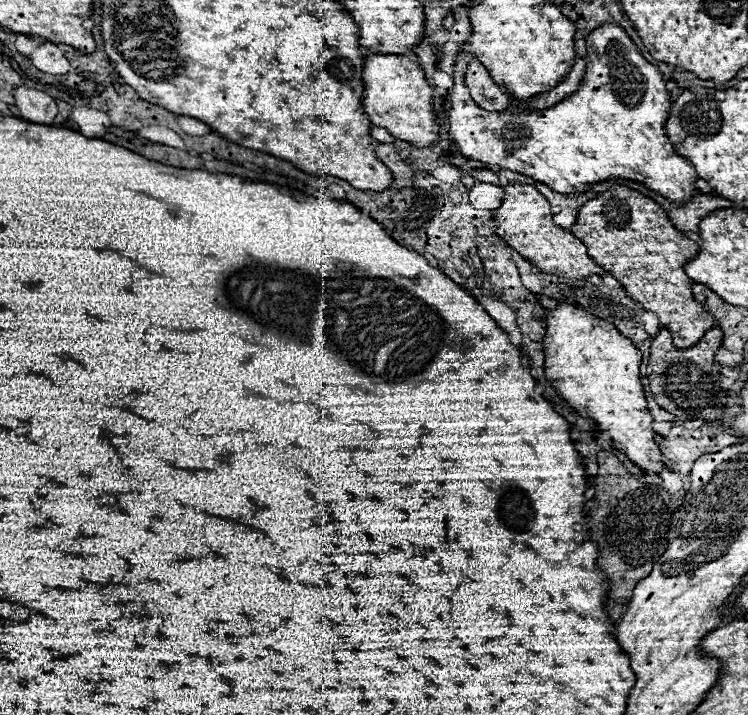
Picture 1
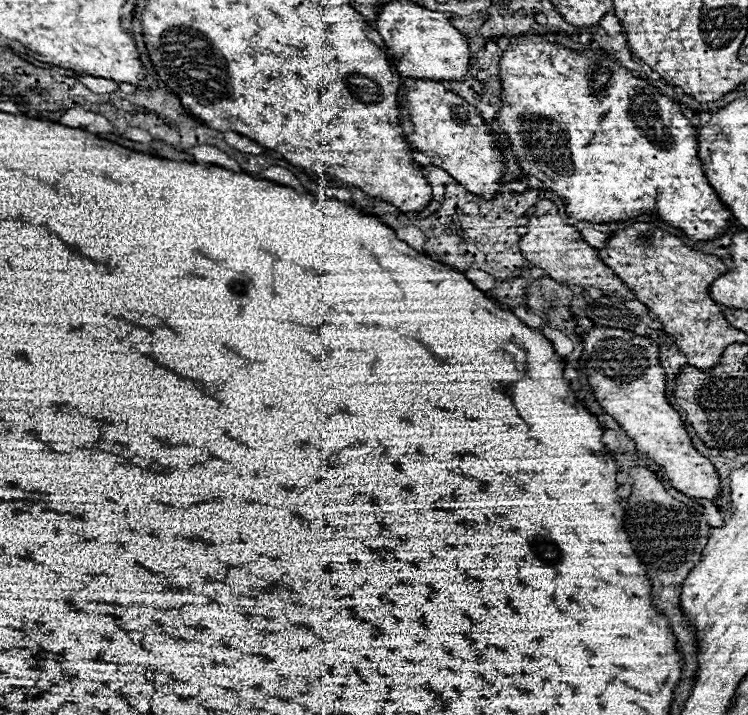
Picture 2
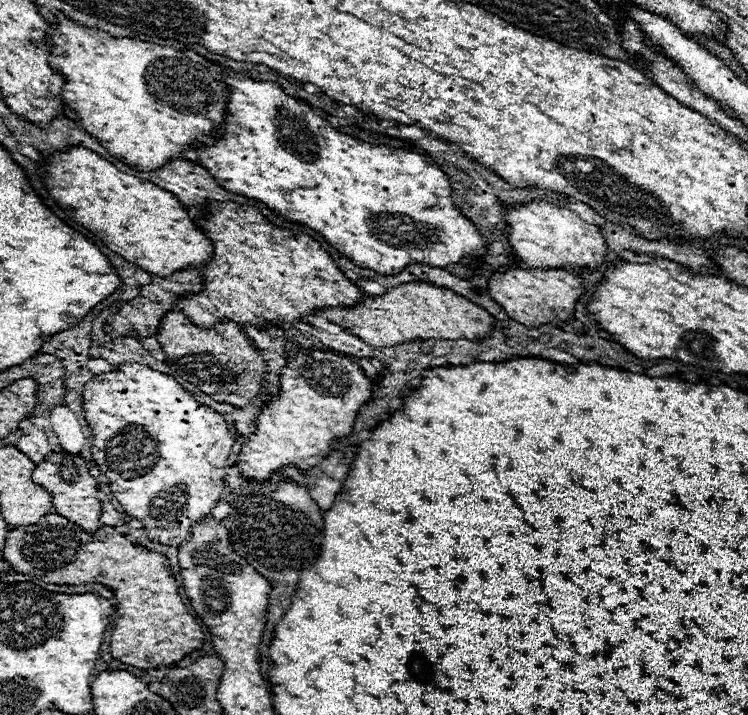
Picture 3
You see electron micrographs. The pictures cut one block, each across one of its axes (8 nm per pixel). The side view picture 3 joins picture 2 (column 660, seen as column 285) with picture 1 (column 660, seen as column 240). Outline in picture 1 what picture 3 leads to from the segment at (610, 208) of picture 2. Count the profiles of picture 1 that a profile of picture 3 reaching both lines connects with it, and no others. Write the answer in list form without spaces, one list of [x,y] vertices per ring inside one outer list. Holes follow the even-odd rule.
[[[604,24],[594,32],[590,32],[586,36],[586,44],[588,44],[588,56],[586,56],[588,66],[580,90],[570,98],[566,98],[564,102],[540,112],[528,106],[512,106],[504,110],[504,114],[482,110],[476,102],[472,102],[470,92],[462,82],[462,74],[456,74],[454,70],[454,92],[452,92],[452,110],[448,112],[448,124],[450,124],[448,132],[456,144],[456,150],[470,160],[502,166],[512,172],[530,176],[550,186],[554,192],[568,196],[584,194],[590,184],[606,182],[610,178],[624,178],[644,184],[648,190],[658,192],[676,206],[684,206],[686,202],[692,200],[692,196],[698,194],[696,180],[700,176],[686,158],[676,154],[674,146],[668,140],[666,122],[670,118],[672,96],[666,90],[666,80],[662,78],[660,70],[654,64],[646,62],[636,44],[628,38],[628,34],[614,24]]]

